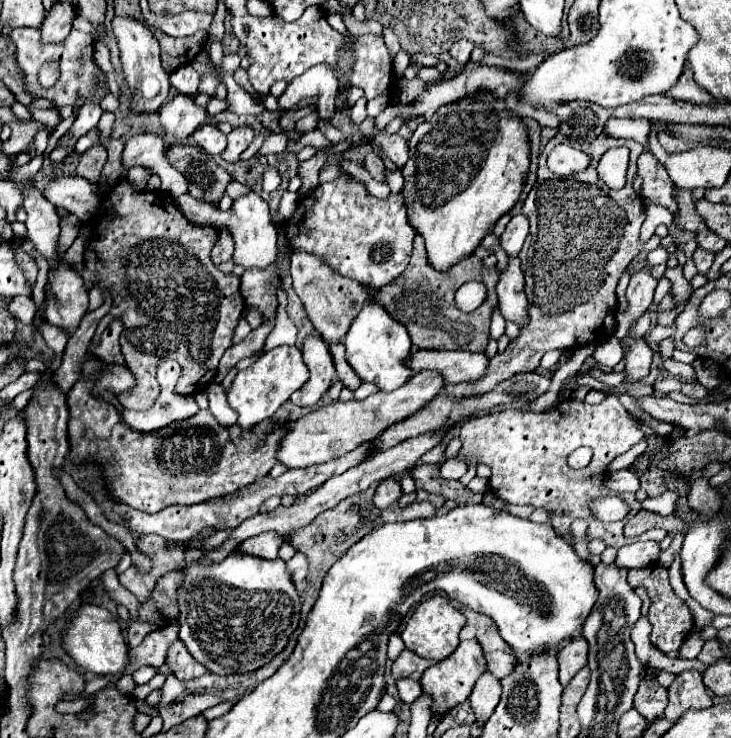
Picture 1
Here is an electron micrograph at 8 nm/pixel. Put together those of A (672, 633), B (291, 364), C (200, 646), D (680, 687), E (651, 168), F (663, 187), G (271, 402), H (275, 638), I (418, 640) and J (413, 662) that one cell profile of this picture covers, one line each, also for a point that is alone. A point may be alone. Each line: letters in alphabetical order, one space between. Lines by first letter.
A
B G
C H
D
E F
I
J

